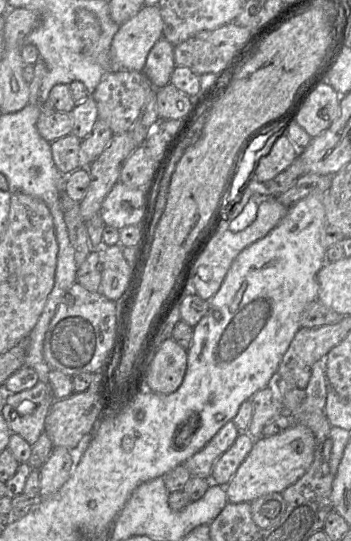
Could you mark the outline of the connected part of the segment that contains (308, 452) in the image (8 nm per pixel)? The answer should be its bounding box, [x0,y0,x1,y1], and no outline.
[225,423,315,503]

